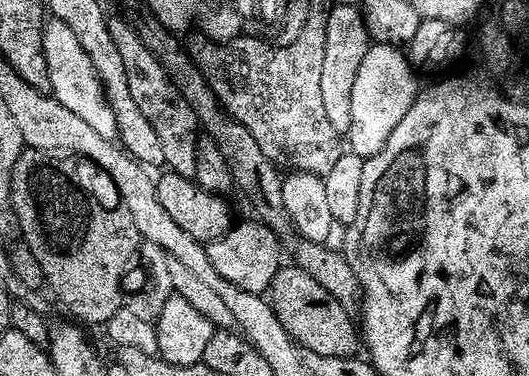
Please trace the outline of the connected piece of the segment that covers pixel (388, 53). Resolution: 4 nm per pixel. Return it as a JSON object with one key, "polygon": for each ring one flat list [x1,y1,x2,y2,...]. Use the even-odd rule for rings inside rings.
{"polygon":[[369,45,362,65,358,67,358,76,354,79,354,88,350,95,350,128,346,135,346,146,351,153,366,159,382,152,390,132,398,128,402,116,410,112,410,104,416,99,417,75,408,61,405,51,395,46]]}

